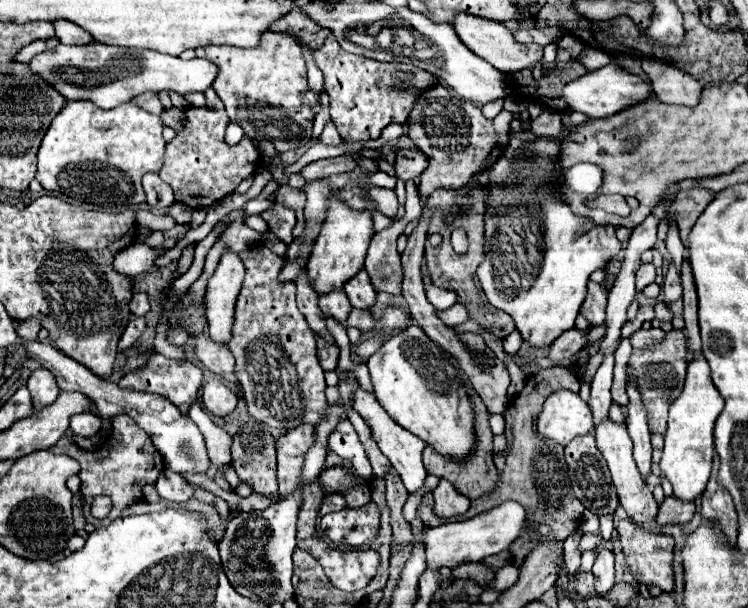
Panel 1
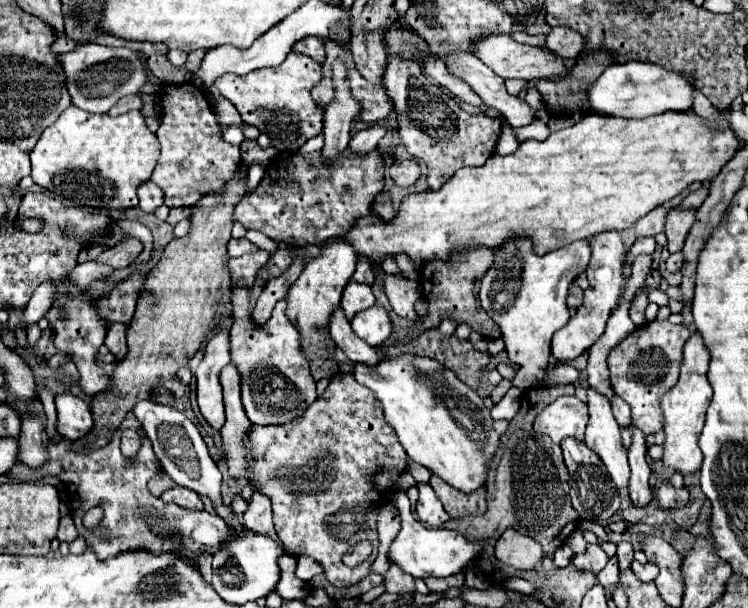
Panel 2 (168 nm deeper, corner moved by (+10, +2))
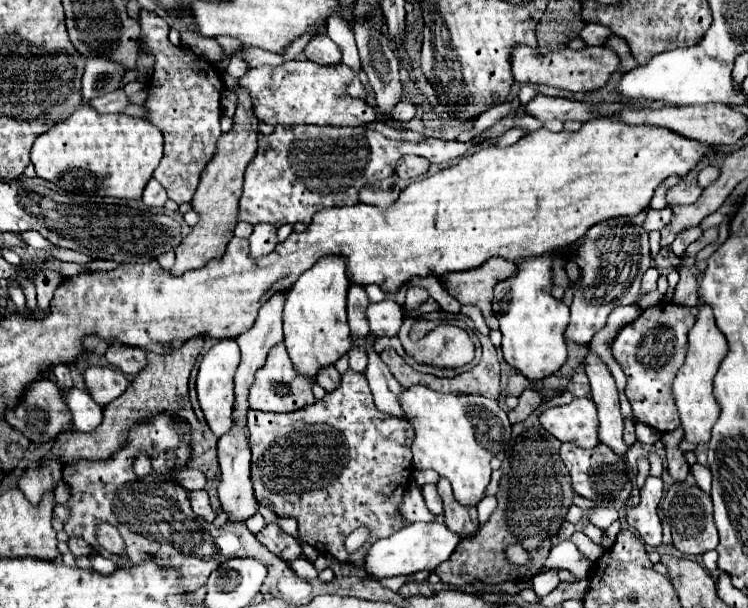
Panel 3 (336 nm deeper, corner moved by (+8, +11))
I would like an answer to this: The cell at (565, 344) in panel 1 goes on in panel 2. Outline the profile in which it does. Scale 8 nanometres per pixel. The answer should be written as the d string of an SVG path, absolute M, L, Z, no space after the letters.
M600 232L592 238L592 258L586 270L590 286L584 290L584 304L578 308L576 316L570 318L570 322L560 328L552 338L552 356L560 360L574 360L584 350L588 350L604 332L606 320L610 318L610 310L614 308L620 286L622 286L622 264L628 248L624 246L624 240L620 232Z

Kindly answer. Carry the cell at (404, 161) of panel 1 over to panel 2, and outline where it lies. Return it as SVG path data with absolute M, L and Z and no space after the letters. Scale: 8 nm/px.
M396 160L388 174L398 186L412 186L420 178L420 166L416 160Z

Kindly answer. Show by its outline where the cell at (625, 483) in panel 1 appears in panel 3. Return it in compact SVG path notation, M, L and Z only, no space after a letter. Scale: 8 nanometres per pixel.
M588 351L584 355L584 369L590 379L592 399L598 407L600 441L608 445L616 455L624 455L628 447L624 447L624 441L622 441L622 415L620 415L620 403L618 403L614 377L594 351Z

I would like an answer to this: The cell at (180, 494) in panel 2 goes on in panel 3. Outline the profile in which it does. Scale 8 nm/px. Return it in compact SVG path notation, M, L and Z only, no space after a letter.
M190 491L190 503L192 503L192 509L198 517L202 517L204 521L214 521L216 513L210 507L206 491Z

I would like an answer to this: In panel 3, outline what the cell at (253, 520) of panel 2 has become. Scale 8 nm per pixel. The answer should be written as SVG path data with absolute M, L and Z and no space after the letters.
M266 525L266 529L262 529L256 539L270 551L270 553L276 553L280 559L284 561L294 561L298 557L302 557L302 545L286 535L278 525Z

